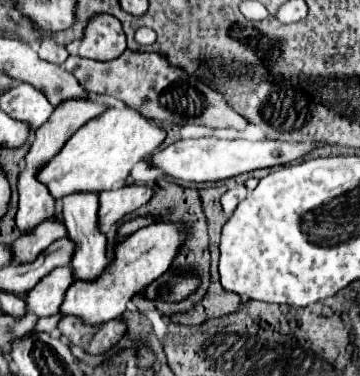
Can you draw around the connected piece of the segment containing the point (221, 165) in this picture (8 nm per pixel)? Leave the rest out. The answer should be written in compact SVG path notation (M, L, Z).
M195 137L195 139L181 139L161 151L156 151L147 162L158 168L166 176L183 179L183 181L219 181L227 177L235 177L241 173L249 173L255 169L275 167L291 163L313 149L323 147L325 143L283 143L283 141L247 141L247 139L219 139L219 137Z

